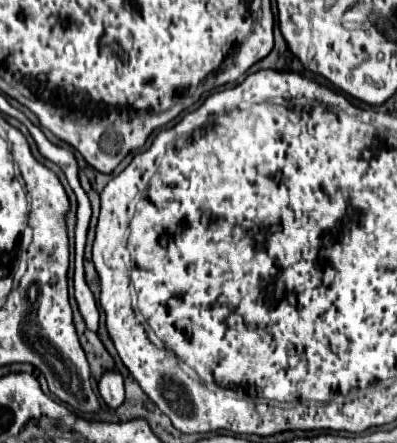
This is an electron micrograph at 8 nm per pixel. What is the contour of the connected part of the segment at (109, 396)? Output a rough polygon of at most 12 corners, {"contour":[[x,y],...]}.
{"contour":[[105,372],[99,394],[111,410],[125,400],[121,374]]}

